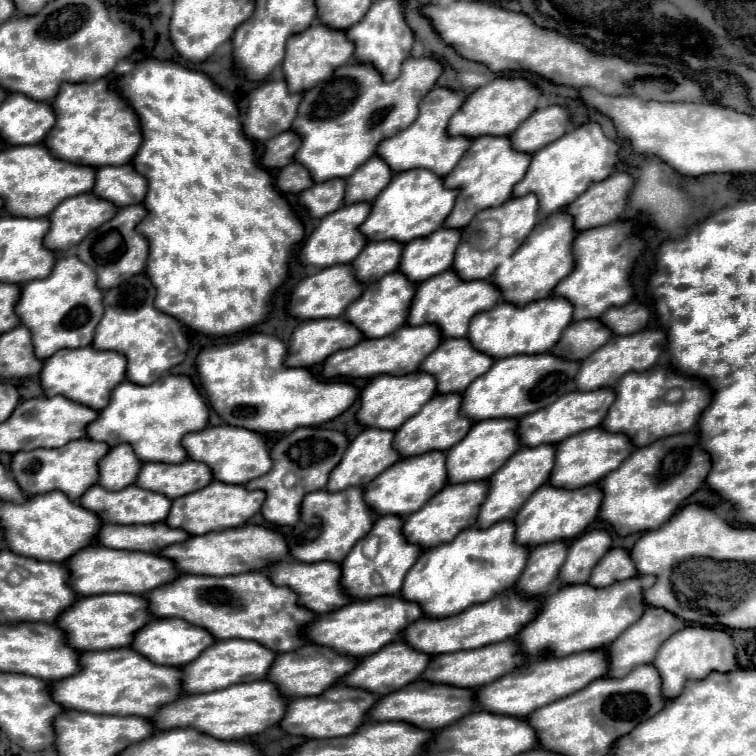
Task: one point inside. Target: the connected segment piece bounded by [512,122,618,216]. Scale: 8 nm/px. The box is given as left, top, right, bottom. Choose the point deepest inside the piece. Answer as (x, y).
(558, 173)

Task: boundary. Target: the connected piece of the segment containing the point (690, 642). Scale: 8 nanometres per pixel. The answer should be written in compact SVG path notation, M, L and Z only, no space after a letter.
M688 626L672 634L664 644L658 648L656 658L652 660L652 666L660 672L664 698L676 698L686 680L704 680L710 672L732 672L732 668L738 668L736 664L736 648L732 644L732 638L724 630L712 630L702 626Z

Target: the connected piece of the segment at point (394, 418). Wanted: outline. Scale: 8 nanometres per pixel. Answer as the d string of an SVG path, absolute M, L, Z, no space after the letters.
M412 372L406 376L376 376L360 392L360 410L356 422L368 428L398 430L408 416L414 416L436 394L436 380L430 374Z

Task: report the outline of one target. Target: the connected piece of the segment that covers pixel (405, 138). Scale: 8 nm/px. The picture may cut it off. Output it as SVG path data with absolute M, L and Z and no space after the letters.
M432 88L428 92L428 96L420 102L420 114L418 118L402 132L398 132L392 138L386 138L380 142L380 148L376 150L376 154L380 154L380 158L390 166L392 172L404 172L404 170L412 170L412 168L428 168L430 172L434 172L436 176L446 176L462 158L462 154L468 150L470 142L468 138L452 138L446 134L446 126L448 120L452 118L452 114L462 106L464 96L448 90L448 88Z

